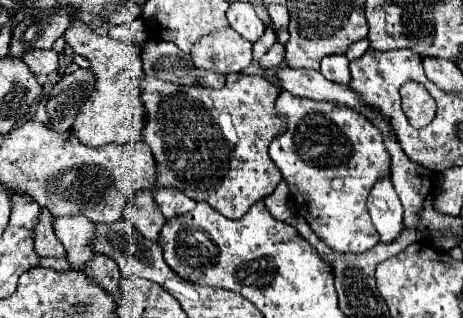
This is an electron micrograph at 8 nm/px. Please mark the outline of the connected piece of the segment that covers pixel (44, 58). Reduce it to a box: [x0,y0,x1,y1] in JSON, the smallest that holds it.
[23,49,57,79]

